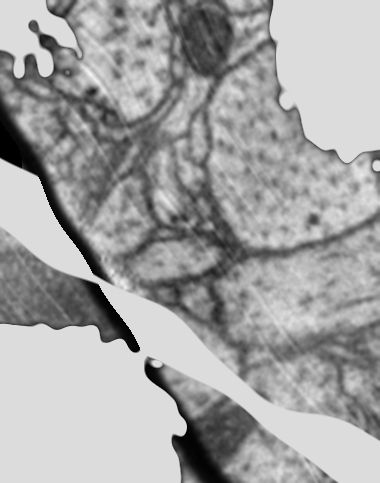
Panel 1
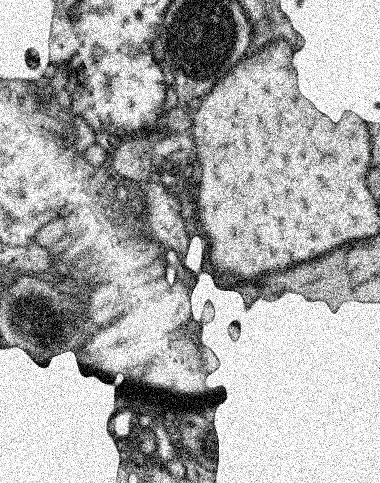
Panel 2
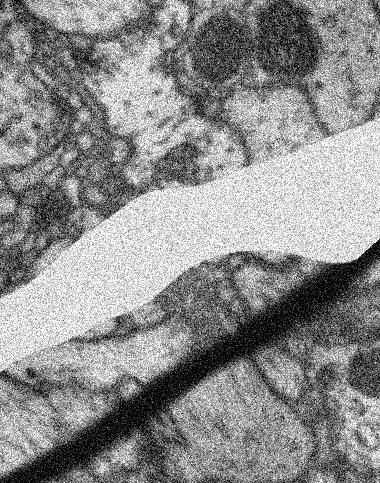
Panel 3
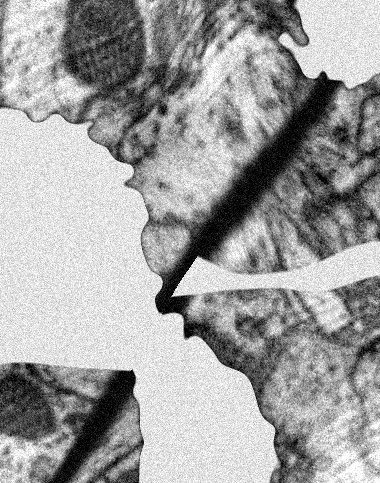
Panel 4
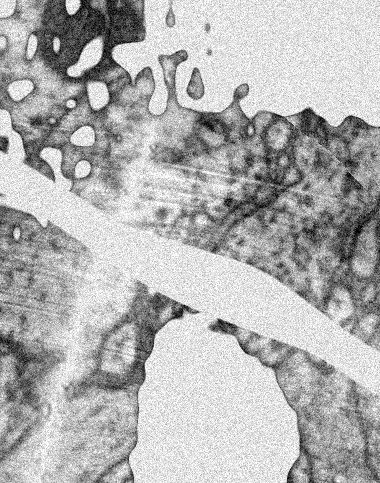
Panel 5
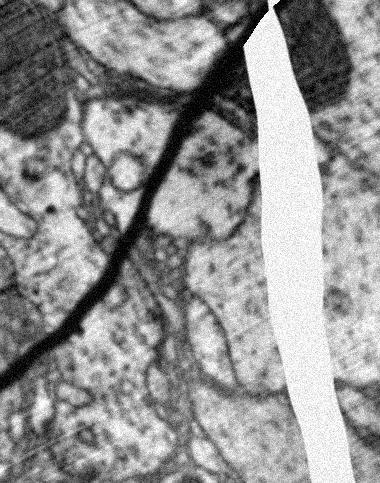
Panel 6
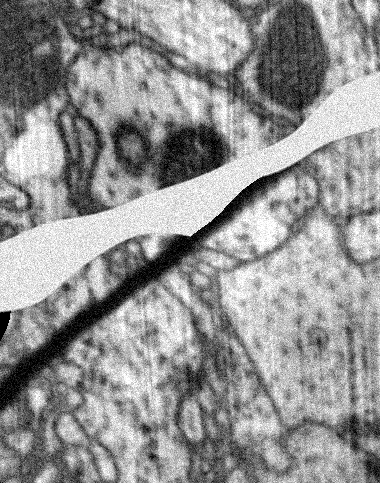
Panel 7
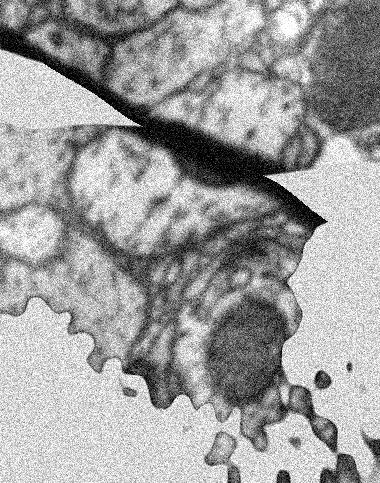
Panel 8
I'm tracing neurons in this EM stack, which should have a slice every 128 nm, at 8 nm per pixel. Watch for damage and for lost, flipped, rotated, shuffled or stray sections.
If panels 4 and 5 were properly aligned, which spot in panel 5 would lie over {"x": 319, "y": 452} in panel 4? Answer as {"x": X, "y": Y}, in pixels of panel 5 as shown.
{"x": 305, "y": 456}

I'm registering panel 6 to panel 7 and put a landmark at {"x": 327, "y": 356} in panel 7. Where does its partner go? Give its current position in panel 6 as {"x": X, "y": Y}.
{"x": 346, "y": 338}

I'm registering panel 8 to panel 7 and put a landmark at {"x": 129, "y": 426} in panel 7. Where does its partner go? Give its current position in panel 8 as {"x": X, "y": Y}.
{"x": 248, "y": 423}

